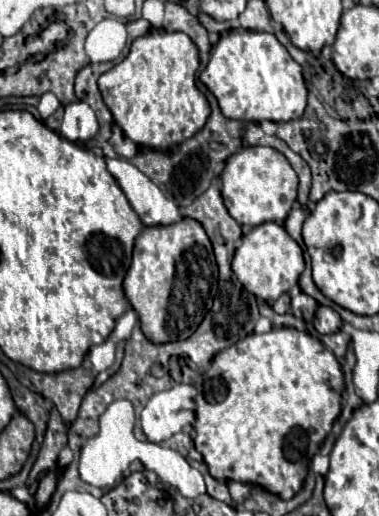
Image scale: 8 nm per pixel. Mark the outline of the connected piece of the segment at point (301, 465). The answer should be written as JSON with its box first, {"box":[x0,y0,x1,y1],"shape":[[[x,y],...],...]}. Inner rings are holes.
{"box":[195,328,345,500],"shape":[[[273,328],[267,334],[249,334],[237,344],[221,350],[203,374],[203,392],[199,400],[195,400],[195,448],[201,452],[209,474],[215,480],[257,484],[283,500],[291,500],[303,488],[309,462],[341,412],[343,388],[345,384],[339,362],[307,332],[295,328]]]}

